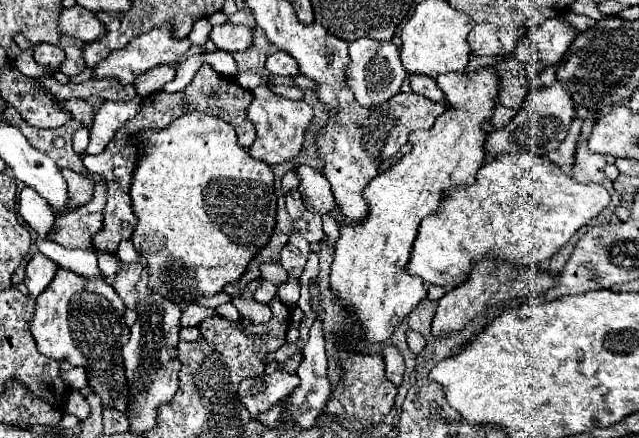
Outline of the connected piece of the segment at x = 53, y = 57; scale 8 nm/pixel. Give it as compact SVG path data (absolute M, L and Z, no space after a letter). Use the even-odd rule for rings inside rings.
M38 43L32 47L34 49L34 57L40 65L46 65L46 67L52 67L56 69L62 61L64 61L64 51L56 45L50 45L50 43Z

